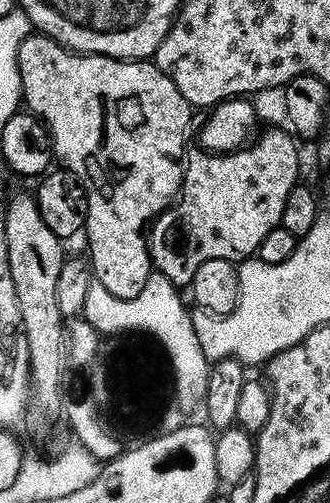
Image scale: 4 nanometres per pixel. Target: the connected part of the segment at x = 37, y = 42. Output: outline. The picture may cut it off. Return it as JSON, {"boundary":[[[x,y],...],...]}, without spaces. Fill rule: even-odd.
{"boundary":[[[32,33],[25,36],[21,41],[19,52],[17,53],[17,65],[19,66],[21,85],[23,86],[22,102],[26,106],[28,103],[31,106],[28,108],[43,120],[47,130],[51,133],[53,151],[57,156],[58,162],[60,159],[63,162],[60,164],[66,170],[70,171],[72,175],[78,177],[79,184],[83,186],[87,194],[85,236],[87,235],[87,247],[91,250],[91,255],[89,254],[89,266],[94,280],[109,289],[109,293],[113,293],[114,297],[123,299],[137,297],[146,283],[147,276],[153,271],[149,239],[145,234],[148,230],[147,222],[154,215],[161,214],[170,203],[172,206],[173,200],[178,196],[183,186],[183,162],[185,159],[185,148],[188,146],[188,144],[186,145],[187,126],[190,125],[191,114],[193,114],[191,104],[185,101],[185,97],[181,97],[177,85],[173,85],[173,81],[169,81],[169,77],[165,77],[165,73],[161,73],[161,69],[156,67],[154,62],[124,61],[121,59],[111,59],[107,55],[76,53],[70,51],[67,47],[62,47],[57,41],[53,41],[47,35]]]}

